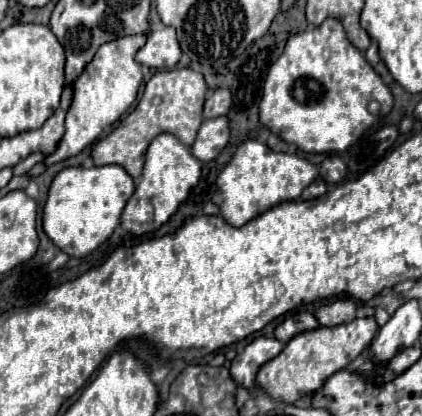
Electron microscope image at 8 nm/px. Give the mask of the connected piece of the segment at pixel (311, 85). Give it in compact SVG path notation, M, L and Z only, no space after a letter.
M329 16L329 18L325 18L325 22L323 22L321 26L309 28L309 30L305 30L305 32L297 32L297 34L293 34L293 36L287 40L283 54L277 58L277 62L271 64L271 68L269 68L269 72L267 72L267 78L265 78L265 84L263 84L263 96L261 96L261 104L259 104L259 120L261 120L261 124L267 126L275 136L279 136L281 140L285 140L285 142L289 142L289 144L295 144L295 146L297 146L299 150L303 150L303 152L311 152L311 154L343 152L343 150L347 150L353 142L357 142L357 140L361 138L361 134L375 122L375 117L378 119L381 117L380 108L378 115L369 114L369 112L367 112L369 100L377 100L377 102L385 104L385 114L387 114L387 112L391 110L391 106L393 106L393 96L391 96L389 88L383 84L383 80L379 78L379 74L371 68L371 64L365 60L363 52L359 52L359 50L347 40L341 22L339 22L337 18L331 18L331 16Z

